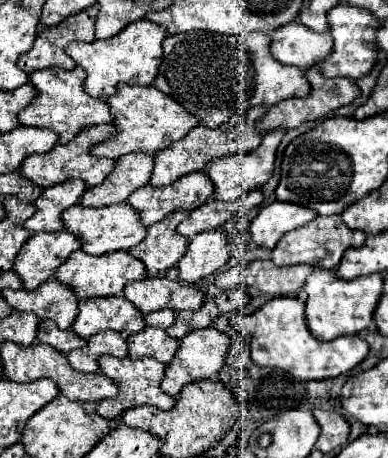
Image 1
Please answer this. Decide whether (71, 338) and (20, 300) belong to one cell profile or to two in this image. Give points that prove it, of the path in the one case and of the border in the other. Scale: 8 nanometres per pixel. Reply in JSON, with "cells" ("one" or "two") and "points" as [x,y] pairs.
{"cells":"two","points":[[41,320],[52,320],[54,321],[54,323],[56,323],[56,325],[58,325],[59,328],[62,328],[63,330],[72,330]]}

